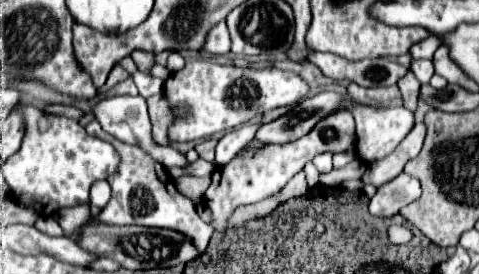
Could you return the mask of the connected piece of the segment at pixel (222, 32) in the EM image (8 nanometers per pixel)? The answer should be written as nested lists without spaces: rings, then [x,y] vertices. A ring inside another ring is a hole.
[[[219,22],[209,32],[203,50],[211,52],[211,54],[229,54],[231,52],[231,38],[229,38],[229,30],[227,30],[225,22]]]

